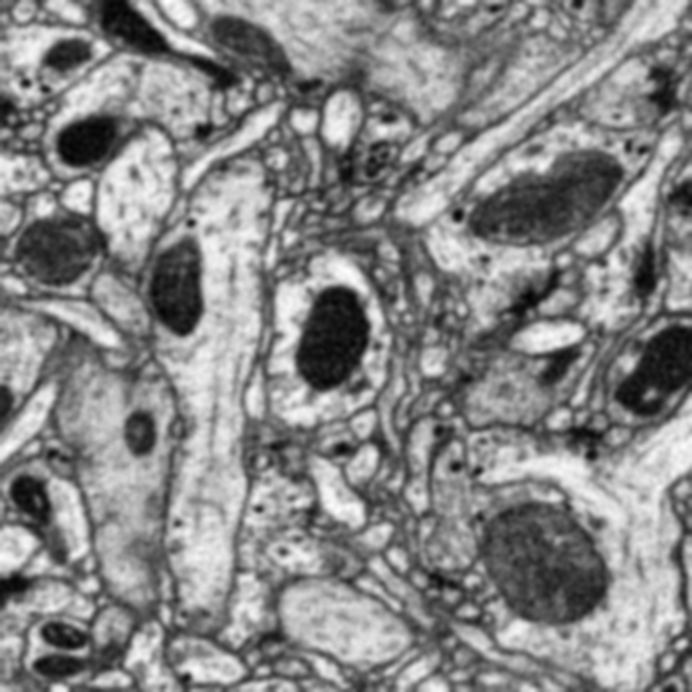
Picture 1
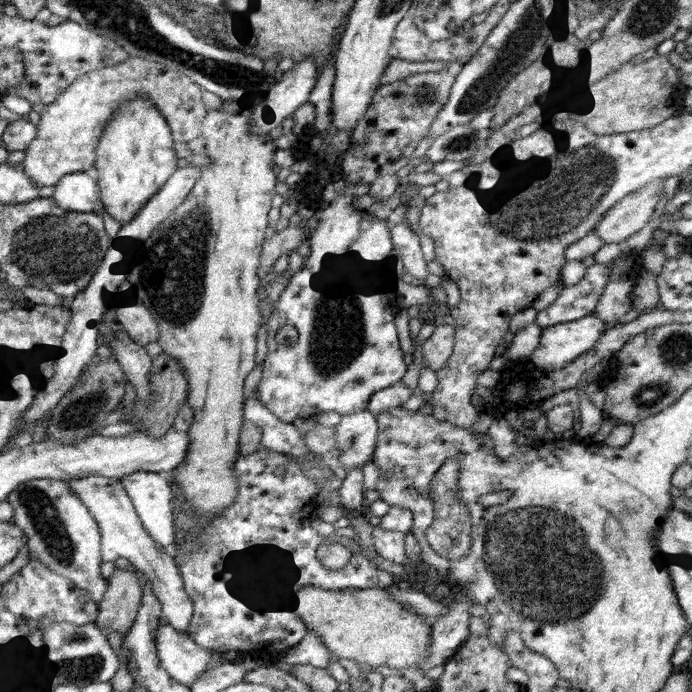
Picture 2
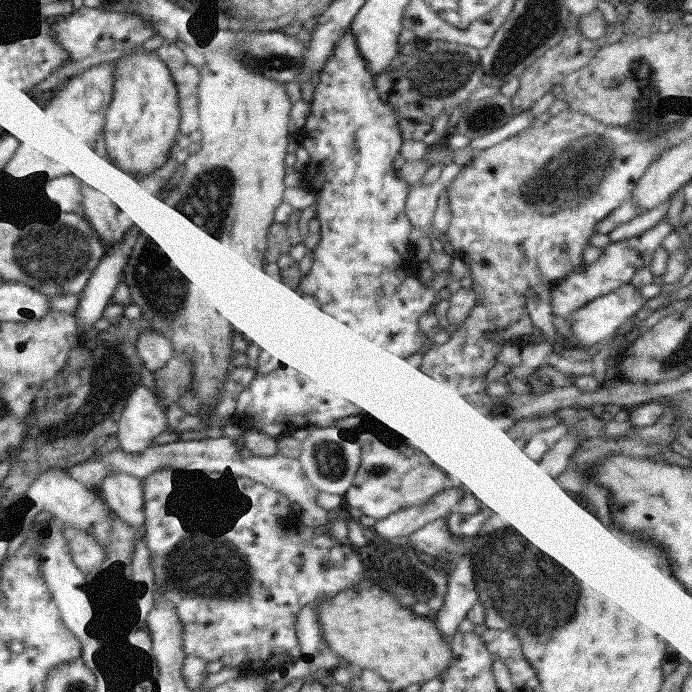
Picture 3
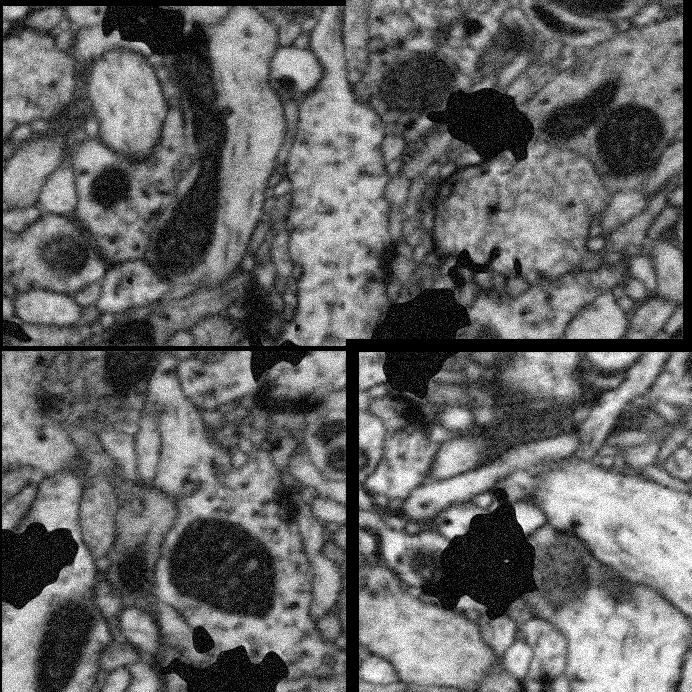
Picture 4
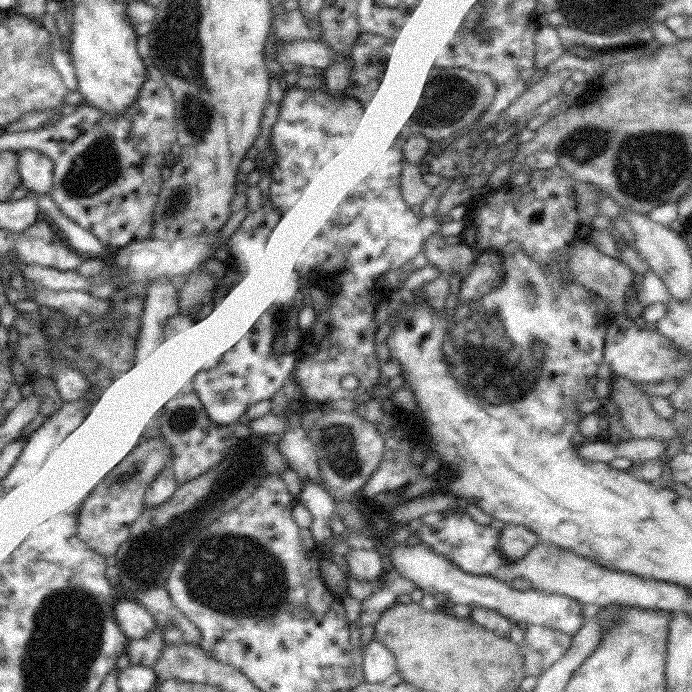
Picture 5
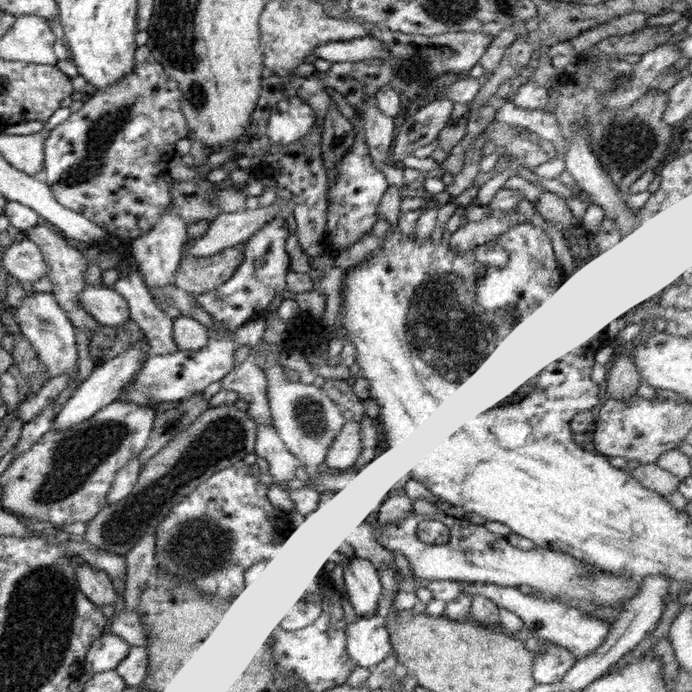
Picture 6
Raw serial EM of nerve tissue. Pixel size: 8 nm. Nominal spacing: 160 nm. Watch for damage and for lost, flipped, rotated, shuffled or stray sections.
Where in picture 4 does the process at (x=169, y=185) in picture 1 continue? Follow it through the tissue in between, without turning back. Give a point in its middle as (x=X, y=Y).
(x=128, y=104)

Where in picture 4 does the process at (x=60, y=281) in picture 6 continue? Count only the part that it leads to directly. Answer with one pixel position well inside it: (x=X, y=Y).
(x=55, y=254)

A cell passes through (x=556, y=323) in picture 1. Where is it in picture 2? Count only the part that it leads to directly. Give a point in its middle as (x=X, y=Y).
(x=560, y=345)

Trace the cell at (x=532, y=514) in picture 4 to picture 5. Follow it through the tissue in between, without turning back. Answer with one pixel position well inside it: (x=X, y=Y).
(x=516, y=542)

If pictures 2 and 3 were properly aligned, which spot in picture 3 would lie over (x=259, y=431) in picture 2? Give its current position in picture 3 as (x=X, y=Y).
(x=246, y=448)

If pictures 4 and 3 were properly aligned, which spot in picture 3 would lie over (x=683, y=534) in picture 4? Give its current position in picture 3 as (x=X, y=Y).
(x=690, y=504)

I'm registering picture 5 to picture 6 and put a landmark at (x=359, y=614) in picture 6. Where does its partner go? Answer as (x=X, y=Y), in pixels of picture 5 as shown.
(x=364, y=616)

